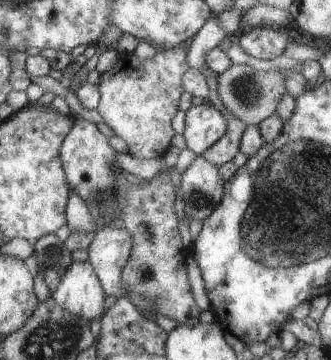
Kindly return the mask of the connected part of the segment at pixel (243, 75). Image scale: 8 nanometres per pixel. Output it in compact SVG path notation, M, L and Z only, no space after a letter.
M243 64L231 65L221 72L217 79L217 96L224 108L245 125L257 125L261 120L275 113L285 89L285 76L280 69L257 71Z

